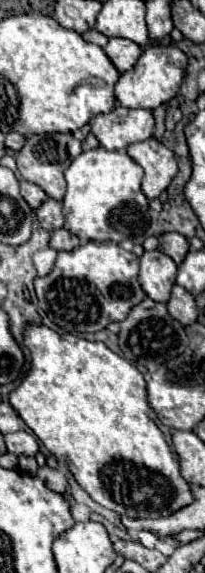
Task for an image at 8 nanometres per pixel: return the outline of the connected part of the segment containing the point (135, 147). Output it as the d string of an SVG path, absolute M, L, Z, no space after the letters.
M154 137L140 143L132 143L128 147L128 155L144 169L142 191L148 199L156 199L160 191L164 191L178 173L174 153Z

